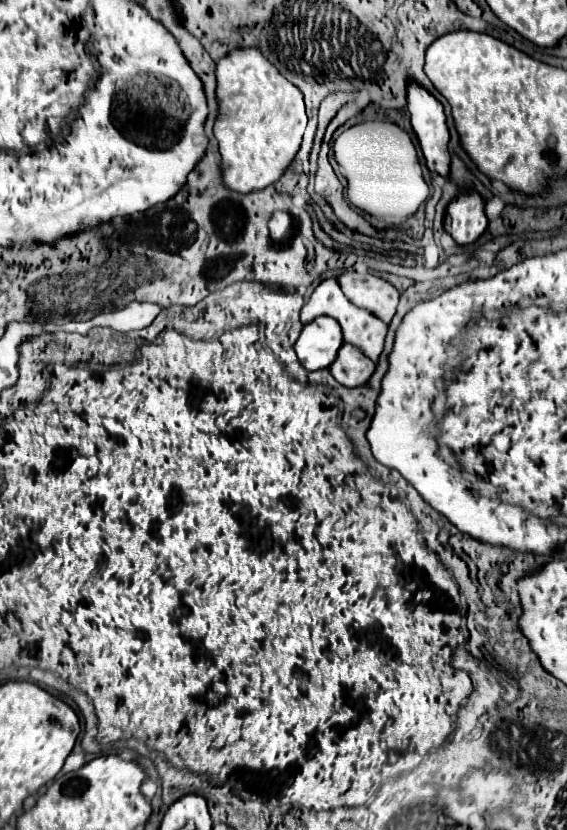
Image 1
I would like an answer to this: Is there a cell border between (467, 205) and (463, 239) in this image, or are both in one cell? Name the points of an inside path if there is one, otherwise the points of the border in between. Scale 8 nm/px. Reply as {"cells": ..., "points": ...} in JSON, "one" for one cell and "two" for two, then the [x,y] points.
{"cells":"one","points":[[462,236]]}

